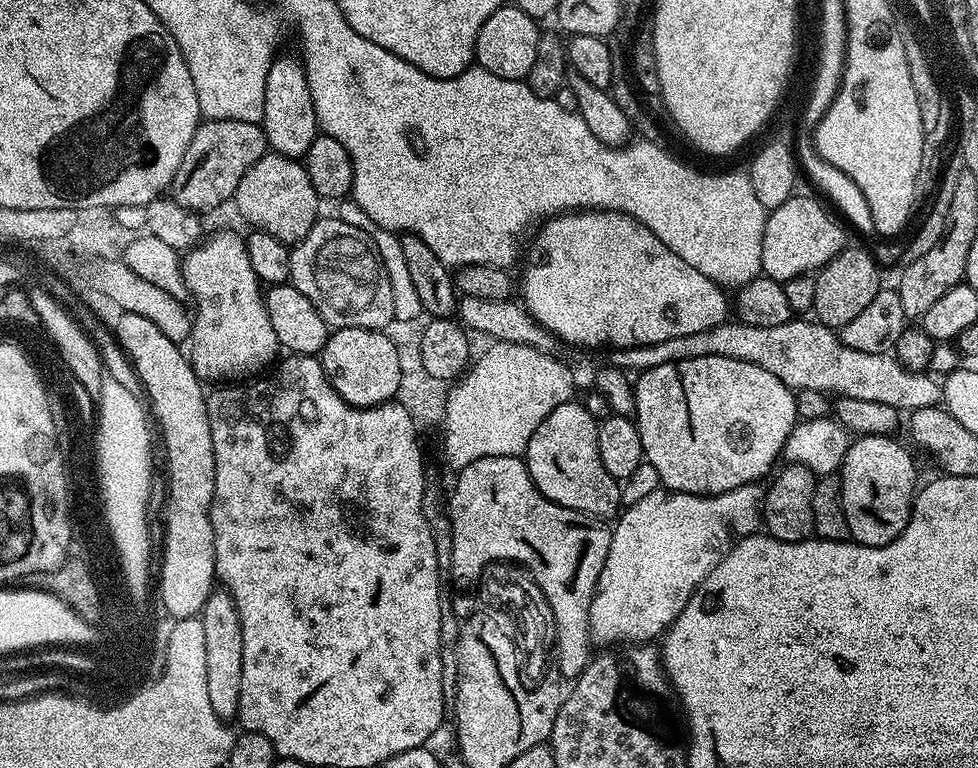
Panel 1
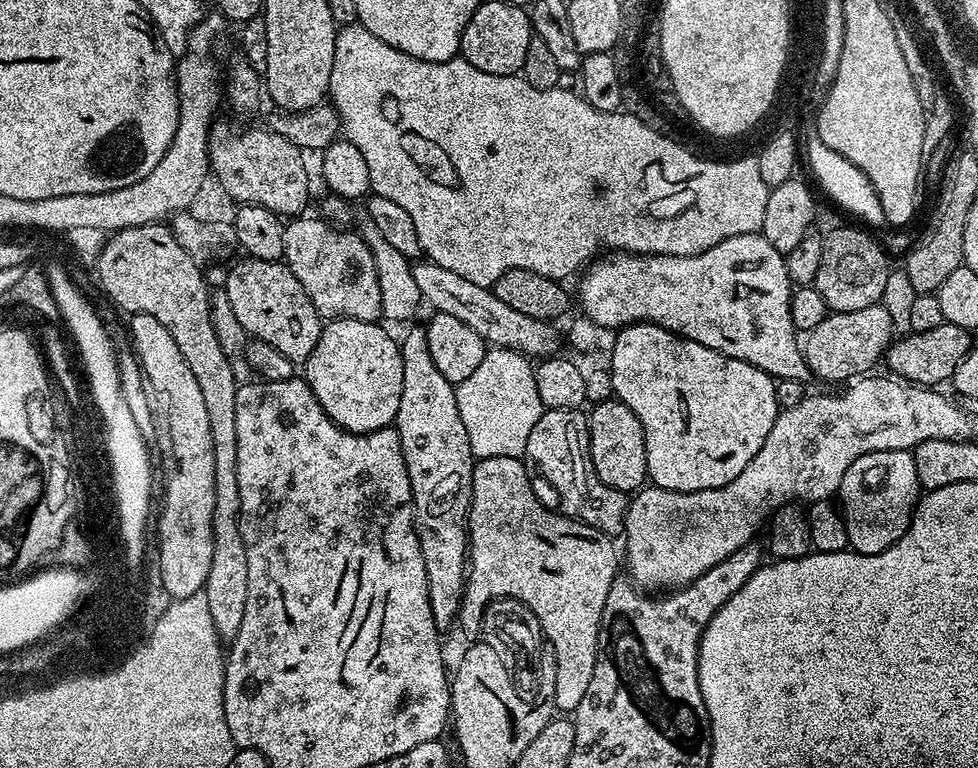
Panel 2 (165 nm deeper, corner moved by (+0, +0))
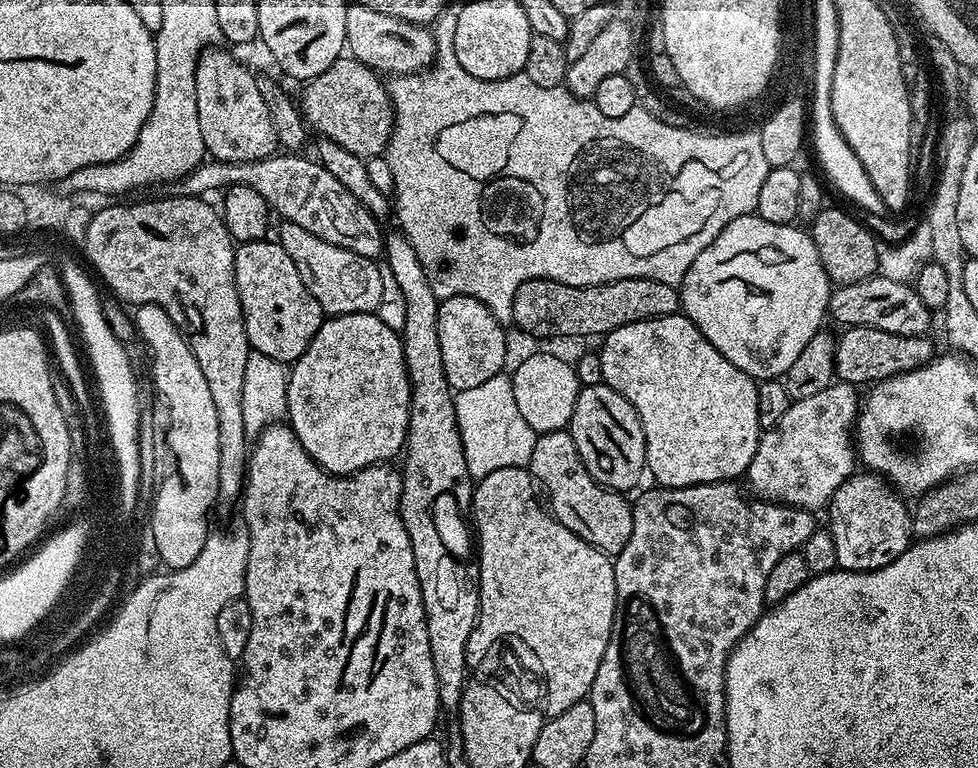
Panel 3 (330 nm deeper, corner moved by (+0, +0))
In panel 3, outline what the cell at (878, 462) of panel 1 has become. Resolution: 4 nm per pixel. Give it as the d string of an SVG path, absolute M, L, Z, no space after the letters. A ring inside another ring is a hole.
M860 470L848 477L834 490L826 505L827 531L834 538L834 550L838 553L837 569L845 572L873 572L882 566L890 566L913 543L912 513L904 505L901 495L884 478L871 470Z

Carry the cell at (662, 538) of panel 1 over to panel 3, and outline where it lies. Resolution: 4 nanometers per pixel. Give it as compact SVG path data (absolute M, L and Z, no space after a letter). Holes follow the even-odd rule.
M833 382L826 390L818 390L818 394L813 394L810 398L802 398L801 400L793 400L786 410L780 421L777 422L772 428L767 429L761 435L758 442L758 450L754 454L754 458L750 462L746 473L746 480L752 483L751 491L755 493L757 497L765 500L775 500L778 504L788 504L791 508L807 508L809 510L817 510L816 508L823 509L827 505L828 501L832 499L834 490L838 490L838 486L842 486L842 482L853 475L858 468L858 455L857 449L854 447L854 432L850 427L855 425L858 415L858 396L856 400L857 389L851 384L845 384L843 382Z

